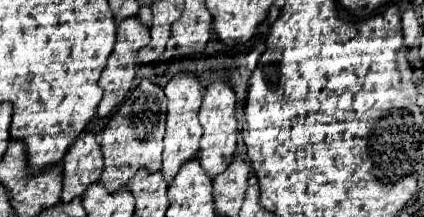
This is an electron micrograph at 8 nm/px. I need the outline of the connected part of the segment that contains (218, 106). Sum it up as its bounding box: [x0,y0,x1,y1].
[199,81,237,179]

